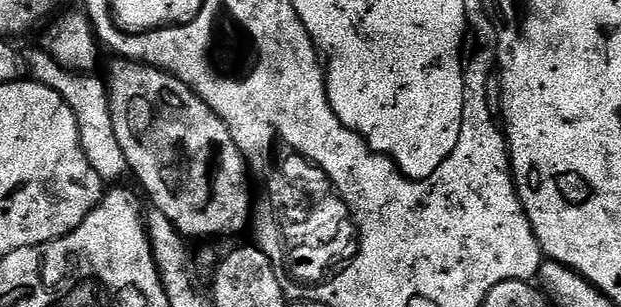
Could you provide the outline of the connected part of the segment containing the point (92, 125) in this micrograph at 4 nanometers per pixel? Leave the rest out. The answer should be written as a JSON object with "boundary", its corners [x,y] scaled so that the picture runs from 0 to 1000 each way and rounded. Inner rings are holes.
{"boundary":[[[71,160],[61,166],[39,169],[37,192],[47,202],[47,231],[55,261],[61,270],[74,270],[89,303],[95,303],[95,316],[101,316],[101,329],[114,355],[114,368],[121,368],[121,394],[124,397],[124,443],[130,463],[134,498],[140,511],[140,524],[155,534],[159,511],[156,505],[184,505],[190,502],[188,463],[185,459],[185,433],[182,430],[182,397],[179,394],[179,368],[176,362],[176,300],[172,270],[167,254],[155,257],[150,238],[126,238],[114,231],[108,218],[98,215],[85,195],[84,179]]]}

